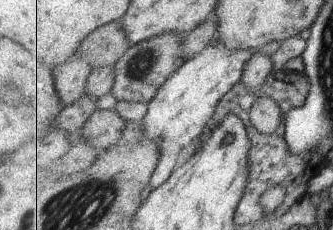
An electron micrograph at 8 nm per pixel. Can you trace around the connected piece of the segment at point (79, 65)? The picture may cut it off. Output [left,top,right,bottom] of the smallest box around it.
[53,55,92,105]

